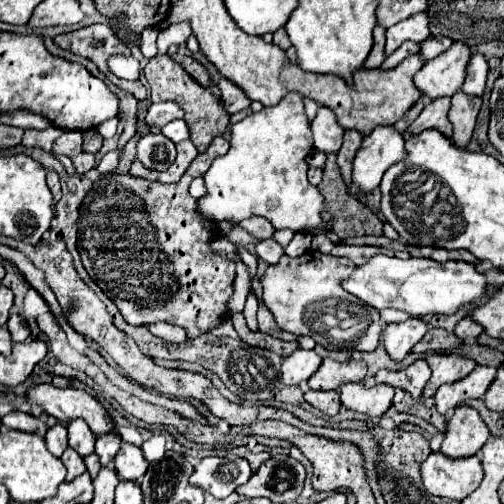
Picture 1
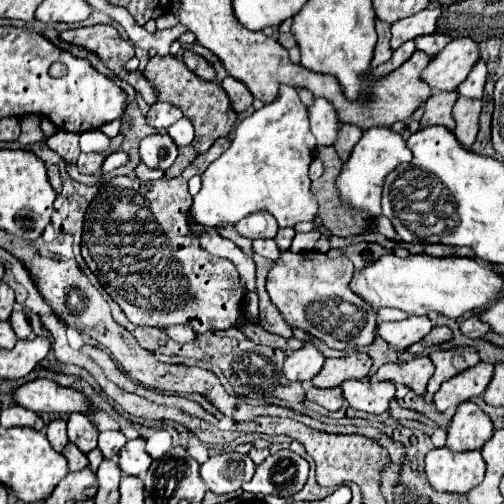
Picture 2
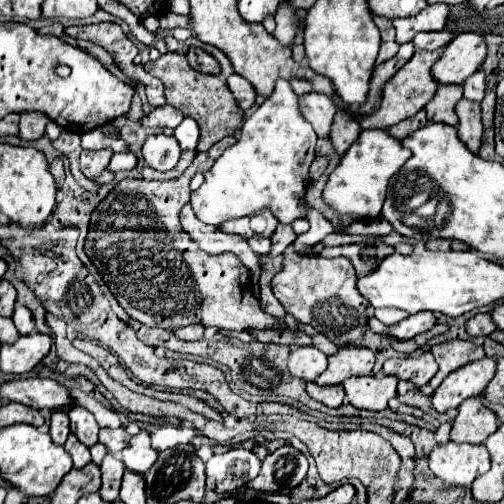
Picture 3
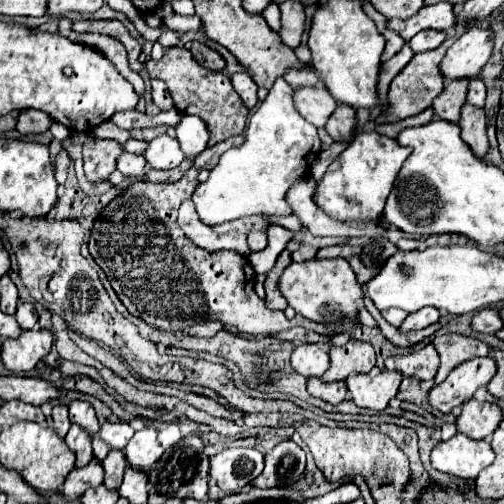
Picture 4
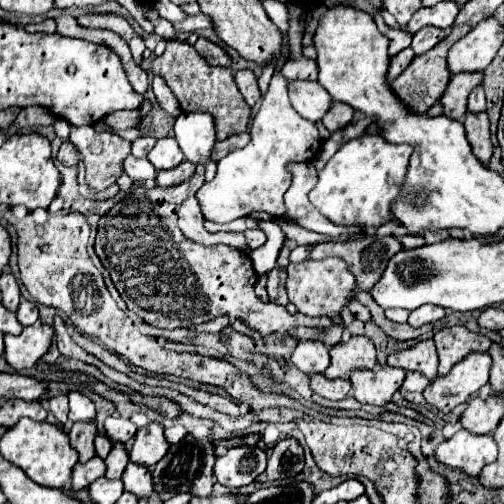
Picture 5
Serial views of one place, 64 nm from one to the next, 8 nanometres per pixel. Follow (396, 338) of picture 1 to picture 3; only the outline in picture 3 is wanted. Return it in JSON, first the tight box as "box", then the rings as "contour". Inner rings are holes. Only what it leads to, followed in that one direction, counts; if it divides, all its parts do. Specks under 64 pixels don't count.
{"box":[370,312,436,340],"contour":[[[432,312],[412,314],[412,316],[404,318],[398,324],[392,324],[392,326],[382,326],[380,320],[376,320],[374,316],[370,318],[370,330],[372,332],[378,332],[378,334],[388,336],[388,338],[396,338],[396,340],[412,340],[414,336],[428,332],[434,324],[436,324],[436,318]]]}

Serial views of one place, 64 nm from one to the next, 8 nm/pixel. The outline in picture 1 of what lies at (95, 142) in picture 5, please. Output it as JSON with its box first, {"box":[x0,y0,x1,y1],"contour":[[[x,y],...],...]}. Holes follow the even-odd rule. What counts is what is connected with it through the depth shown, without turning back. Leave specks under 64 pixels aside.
{"box":[72,154,96,174],"contour":[[[76,154],[72,158],[72,164],[74,164],[76,172],[86,174],[88,170],[92,170],[96,166],[96,160],[94,160],[94,154]]]}

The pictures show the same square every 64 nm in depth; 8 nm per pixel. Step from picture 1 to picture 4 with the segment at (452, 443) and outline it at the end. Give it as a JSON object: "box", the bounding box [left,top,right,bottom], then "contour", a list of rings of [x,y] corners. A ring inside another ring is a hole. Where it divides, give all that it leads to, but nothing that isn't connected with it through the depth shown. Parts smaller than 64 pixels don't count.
{"box":[456,398,502,440],"contour":[[[470,398],[462,406],[462,414],[456,418],[456,428],[472,440],[486,440],[502,422],[500,408],[490,402]]]}

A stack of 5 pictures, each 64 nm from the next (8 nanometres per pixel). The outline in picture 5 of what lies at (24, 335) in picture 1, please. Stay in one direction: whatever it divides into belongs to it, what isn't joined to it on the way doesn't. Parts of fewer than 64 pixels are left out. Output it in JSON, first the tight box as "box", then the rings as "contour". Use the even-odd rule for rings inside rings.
{"box":[16,300,38,326],"contour":[[[22,300],[20,302],[20,308],[16,312],[18,316],[18,322],[22,326],[32,326],[38,322],[38,308],[36,308],[36,302],[28,302],[28,300]]]}

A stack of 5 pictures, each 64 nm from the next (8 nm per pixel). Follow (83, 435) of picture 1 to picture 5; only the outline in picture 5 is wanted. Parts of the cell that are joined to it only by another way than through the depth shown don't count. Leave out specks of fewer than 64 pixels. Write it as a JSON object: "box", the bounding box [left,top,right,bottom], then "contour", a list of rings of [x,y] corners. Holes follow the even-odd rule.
{"box":[70,392,96,422],"contour":[[[70,392],[70,422],[94,422],[96,410],[94,402],[80,392]]]}

